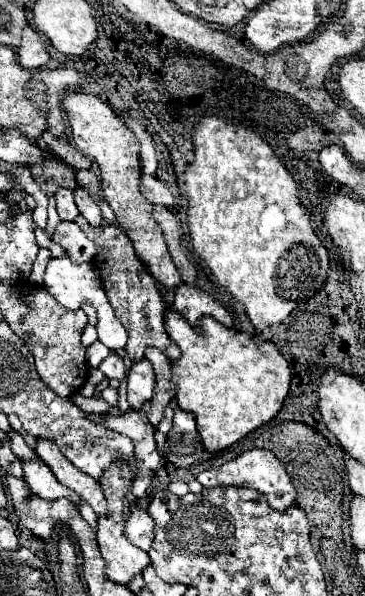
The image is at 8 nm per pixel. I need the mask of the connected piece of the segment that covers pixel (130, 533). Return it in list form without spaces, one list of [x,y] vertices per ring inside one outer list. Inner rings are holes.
[[[137,505],[131,507],[131,515],[127,519],[127,525],[125,525],[125,537],[139,549],[147,551],[153,543],[153,519],[149,517],[147,511],[139,509]]]

